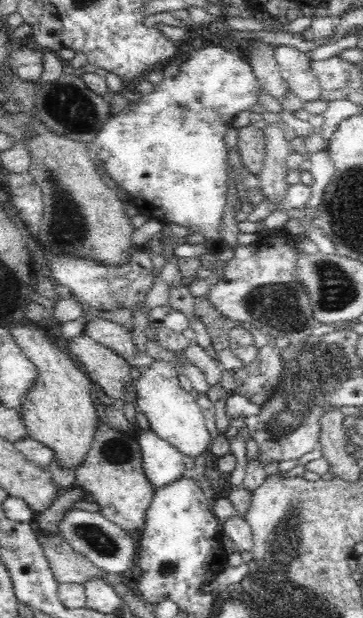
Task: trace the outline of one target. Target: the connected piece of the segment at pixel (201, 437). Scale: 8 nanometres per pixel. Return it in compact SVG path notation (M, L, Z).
M153 358L143 369L143 376L137 380L137 410L145 412L155 435L177 448L181 454L197 460L212 444L212 437L199 404L189 392L182 390L178 376L177 368L169 360Z

